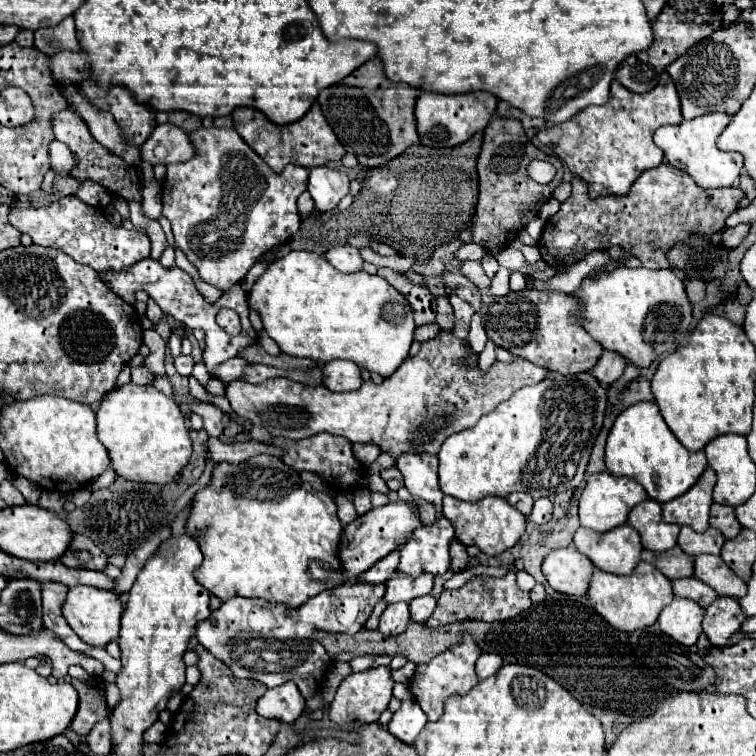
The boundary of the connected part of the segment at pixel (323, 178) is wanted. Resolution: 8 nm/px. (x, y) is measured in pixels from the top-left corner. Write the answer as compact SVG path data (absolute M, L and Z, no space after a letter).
M326 166L312 168L308 192L316 204L316 210L330 212L348 194L348 176Z

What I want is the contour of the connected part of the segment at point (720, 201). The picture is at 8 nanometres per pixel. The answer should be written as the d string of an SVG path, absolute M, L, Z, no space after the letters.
M662 162L654 170L646 170L632 184L630 192L624 196L605 196L588 198L588 184L580 178L572 178L572 194L562 202L560 210L546 222L538 250L542 260L548 266L554 266L558 272L570 268L586 254L594 250L608 250L612 246L622 246L632 256L640 258L642 264L650 270L670 268L664 252L672 244L688 240L688 236L712 236L724 230L726 218L738 208L738 202L744 198L740 188L700 188L686 172Z

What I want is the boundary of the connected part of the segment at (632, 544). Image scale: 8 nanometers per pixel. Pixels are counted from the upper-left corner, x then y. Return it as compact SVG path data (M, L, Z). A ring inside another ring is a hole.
M622 524L602 534L578 528L574 534L574 546L588 556L598 570L622 576L632 574L642 552L640 534L630 524Z

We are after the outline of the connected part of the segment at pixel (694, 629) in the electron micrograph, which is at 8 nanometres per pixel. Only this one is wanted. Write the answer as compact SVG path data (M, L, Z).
M674 598L658 618L660 630L684 646L694 646L702 634L704 608L688 598Z

